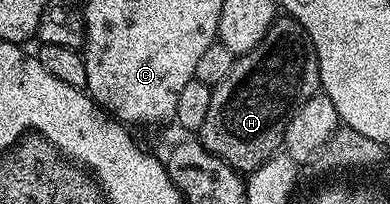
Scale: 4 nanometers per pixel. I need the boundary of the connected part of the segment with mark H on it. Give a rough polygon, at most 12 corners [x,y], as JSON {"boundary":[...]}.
{"boundary":[[281,16],[213,87],[199,141],[252,172],[321,84]]}

